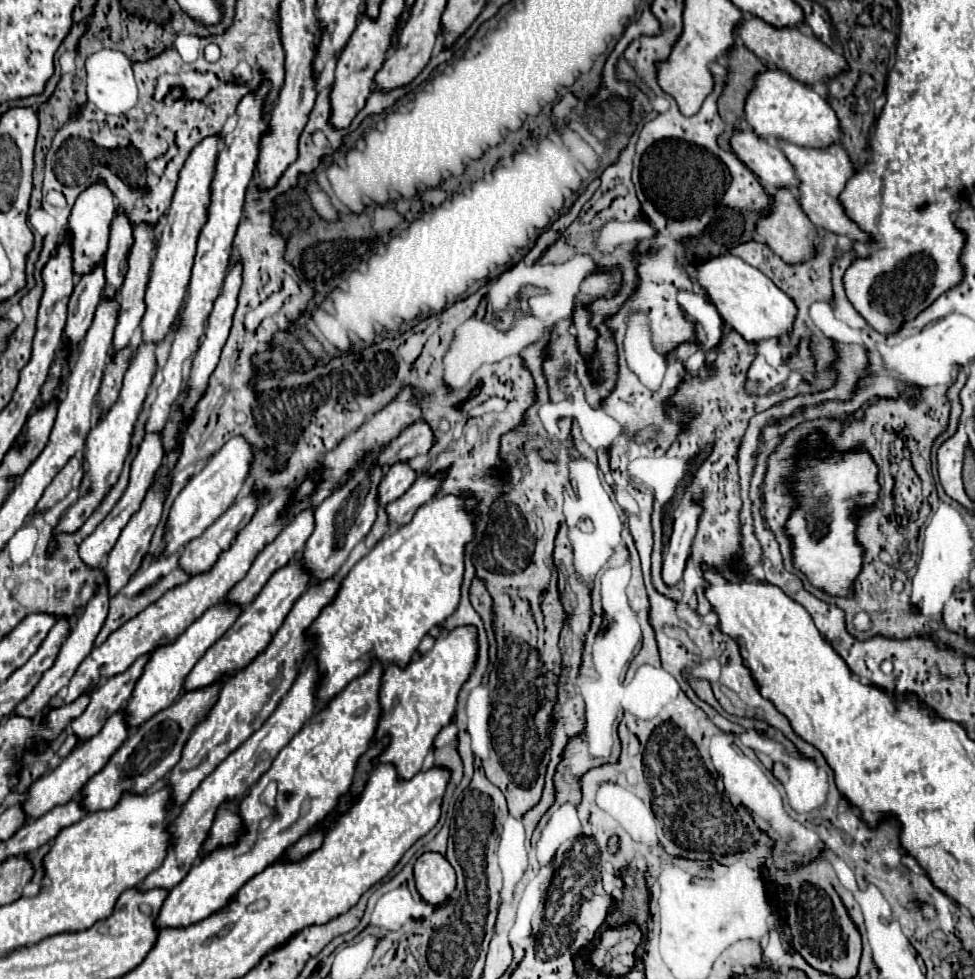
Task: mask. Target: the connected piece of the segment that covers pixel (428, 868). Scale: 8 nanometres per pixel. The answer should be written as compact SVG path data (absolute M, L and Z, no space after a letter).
M428 851L416 859L414 865L416 889L424 901L432 905L440 905L448 899L448 895L456 887L456 875L452 865L444 855Z

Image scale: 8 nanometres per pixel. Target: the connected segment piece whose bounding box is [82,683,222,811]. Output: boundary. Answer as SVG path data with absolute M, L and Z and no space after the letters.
M218 683L218 687L202 687L202 691L186 691L186 695L178 695L170 707L158 711L154 719L148 719L142 723L142 727L134 729L122 747L110 757L108 765L86 783L82 789L82 805L88 811L112 809L124 789L132 793L144 793L152 789L154 783L164 779L182 757L182 747L186 747L186 741L190 739L196 725L212 711L214 703L218 701L220 687L222 683Z

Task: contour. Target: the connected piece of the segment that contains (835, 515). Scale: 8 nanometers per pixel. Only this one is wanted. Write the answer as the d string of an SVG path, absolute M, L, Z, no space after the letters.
M816 431L804 437L802 453L794 457L794 471L784 481L786 489L794 497L794 507L784 523L784 533L792 545L792 563L794 569L802 571L810 585L818 587L820 591L834 595L834 597L854 597L854 581L862 573L864 561L864 547L856 539L858 521L864 513L872 511L878 503L880 483L878 483L878 465L874 463L868 449L854 447L850 451L836 451L828 445L824 433Z

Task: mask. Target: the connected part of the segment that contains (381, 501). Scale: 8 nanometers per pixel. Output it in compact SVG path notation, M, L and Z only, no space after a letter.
M396 463L386 471L386 479L378 485L378 505L388 505L390 501L402 497L410 485L416 481L416 473L408 463Z

